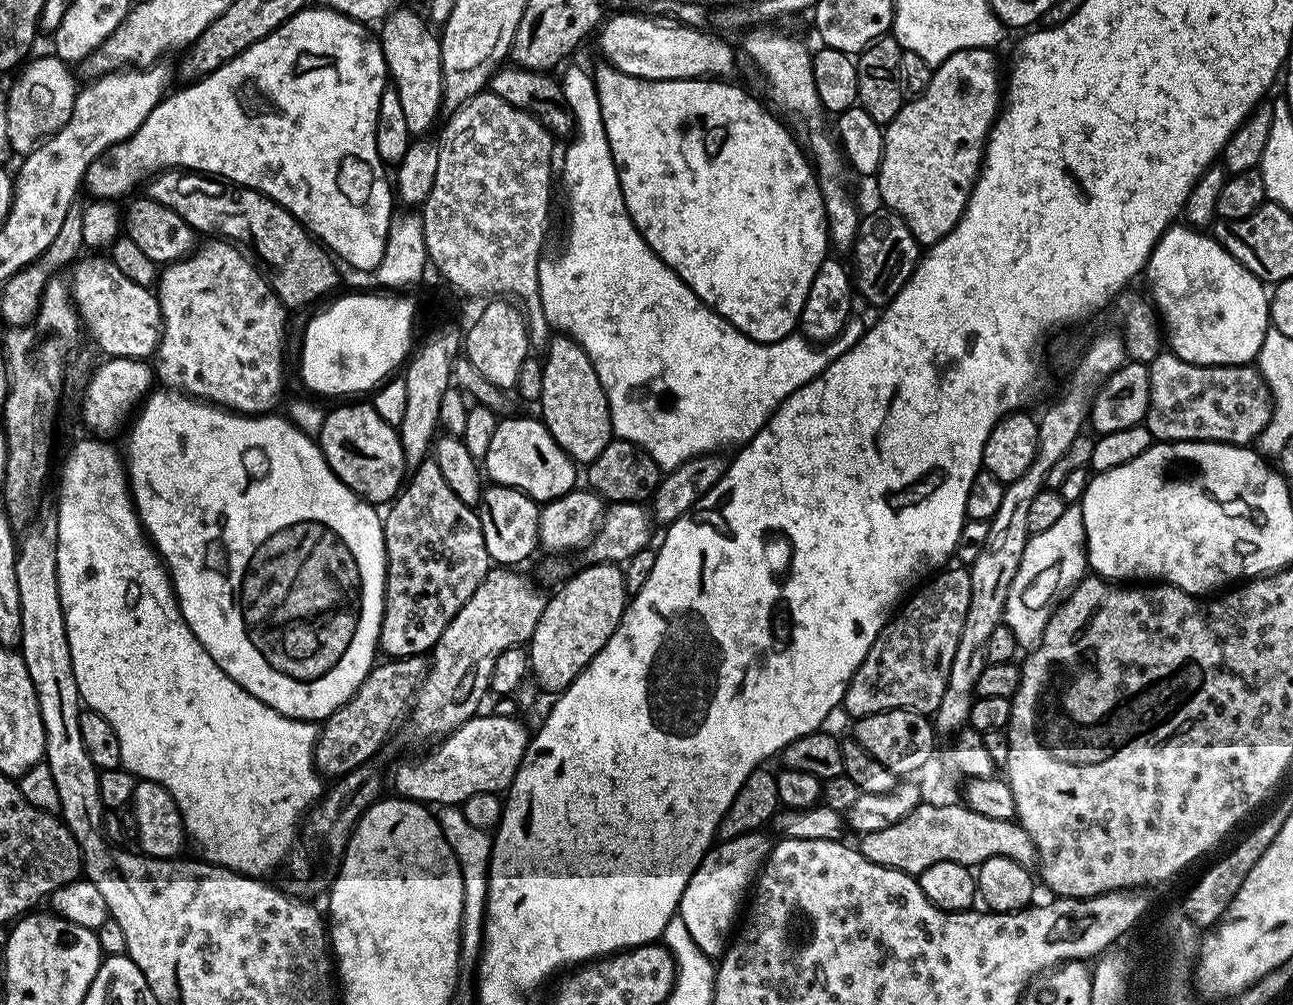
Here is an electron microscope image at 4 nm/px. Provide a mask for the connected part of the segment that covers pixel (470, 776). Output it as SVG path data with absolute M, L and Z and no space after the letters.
M477 714L471 716L470 719L465 722L462 726L458 726L453 730L450 735L443 737L435 745L436 748L433 752L428 752L425 754L421 760L404 760L400 765L397 766L396 769L392 772L392 784L396 787L395 795L397 797L406 799L406 800L415 800L425 806L433 806L432 804L436 804L435 806L460 806L464 803L465 800L470 798L472 795L476 795L479 792L493 792L493 793L503 793L507 788L509 788L514 782L514 778L518 774L518 770L522 766L522 758L526 754L526 750L528 749L528 741L530 739L530 732L527 732L524 729L524 724L520 720L515 720L512 716L484 716L485 714Z

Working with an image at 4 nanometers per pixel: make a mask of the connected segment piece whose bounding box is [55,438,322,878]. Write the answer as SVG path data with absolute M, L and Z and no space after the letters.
M88 438L92 440L80 440L73 446L68 454L68 458L64 462L64 473L60 476L60 508L55 509L56 513L56 557L58 558L58 586L60 587L60 601L64 607L64 621L66 622L66 634L70 642L70 654L72 655L72 665L74 666L74 678L78 682L78 690L80 691L81 701L91 711L102 714L102 718L106 718L106 722L110 722L110 726L114 726L114 734L118 734L118 743L122 745L122 765L128 771L133 772L136 777L150 782L158 782L169 794L174 798L174 802L178 806L180 815L184 821L184 831L189 841L200 847L199 855L207 860L209 864L221 864L223 868L229 868L235 872L243 872L246 876L263 877L264 872L268 872L288 851L291 850L292 844L298 840L298 825L301 823L302 817L311 809L312 805L320 799L322 795L322 777L316 770L316 737L318 728L311 720L291 720L288 716L278 714L278 710L274 710L270 706L263 704L258 698L254 698L254 694L250 694L242 686L238 686L238 682L234 682L234 678L230 678L230 674L226 674L222 670L222 666L218 666L218 662L214 662L214 658L210 658L210 654L198 642L198 638L190 630L190 626L184 620L184 616L180 613L180 604L176 600L176 592L172 588L172 581L168 574L168 569L163 560L160 559L159 552L150 543L144 525L140 523L140 517L136 514L136 506L132 503L132 493L128 477L126 475L126 464L120 456L111 448L111 443L105 442L100 438Z

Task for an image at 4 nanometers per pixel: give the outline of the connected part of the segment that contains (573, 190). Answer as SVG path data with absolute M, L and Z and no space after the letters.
M567 68L563 69L565 72L560 80L560 85L564 91L568 109L572 111L576 119L574 139L571 141L573 144L564 152L564 188L568 191L568 237L564 240L564 253L561 256L556 256L553 260L541 259L538 266L542 310L548 319L548 325L557 333L571 336L574 342L578 342L582 346L582 350L586 350L586 354L606 390L606 398L612 415L613 433L619 439L634 442L639 448L646 450L650 454L650 458L654 458L654 462L660 469L674 469L690 458L719 453L724 450L720 448L728 448L731 444L743 446L779 410L781 402L786 398L790 398L790 394L794 394L794 390L798 390L812 380L818 379L828 369L828 365L833 360L836 360L842 354L846 354L846 350L853 348L858 342L858 338L862 338L866 327L865 321L860 321L859 315L856 314L849 316L844 329L833 340L828 341L826 347L817 346L812 341L805 340L803 335L800 334L787 336L773 344L763 344L746 334L742 334L742 330L738 330L726 318L718 315L710 305L703 304L698 298L698 294L694 294L694 290L690 290L690 286L686 286L686 282L682 282L680 275L674 270L670 270L670 266L666 266L666 262L662 262L662 258L658 258L654 254L654 250L650 250L650 246L634 226L634 222L626 210L626 202L620 189L618 170L612 157L610 142L606 138L606 130L602 122L602 106L598 102L598 90L596 89L593 73L591 71L587 72L584 68Z

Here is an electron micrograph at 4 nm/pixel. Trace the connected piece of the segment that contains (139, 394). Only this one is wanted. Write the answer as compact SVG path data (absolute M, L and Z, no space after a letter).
M114 356L103 362L105 364L93 370L84 388L84 424L92 431L89 433L97 437L112 438L108 436L114 435L120 427L123 429L133 419L141 401L153 391L154 368L147 359L131 360Z

